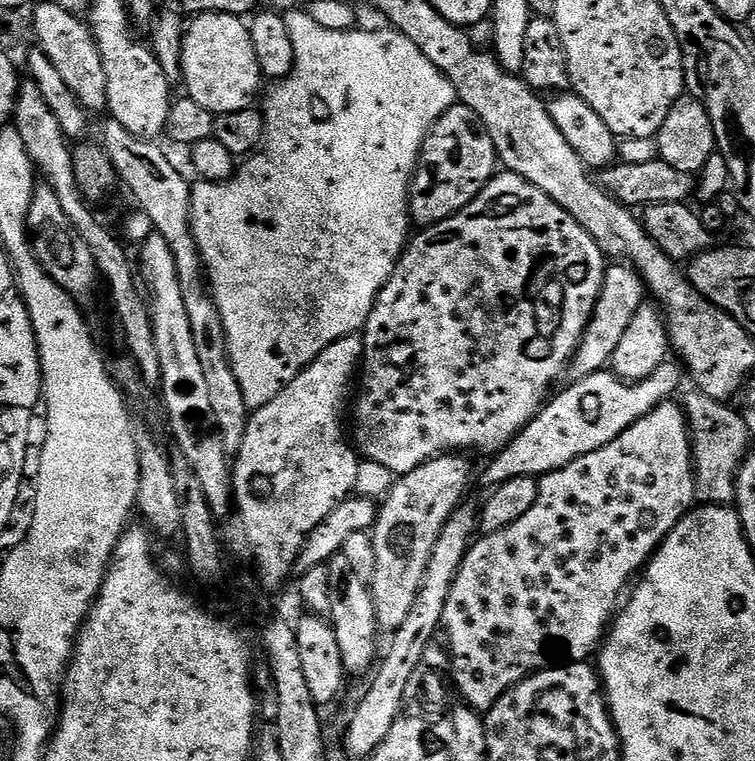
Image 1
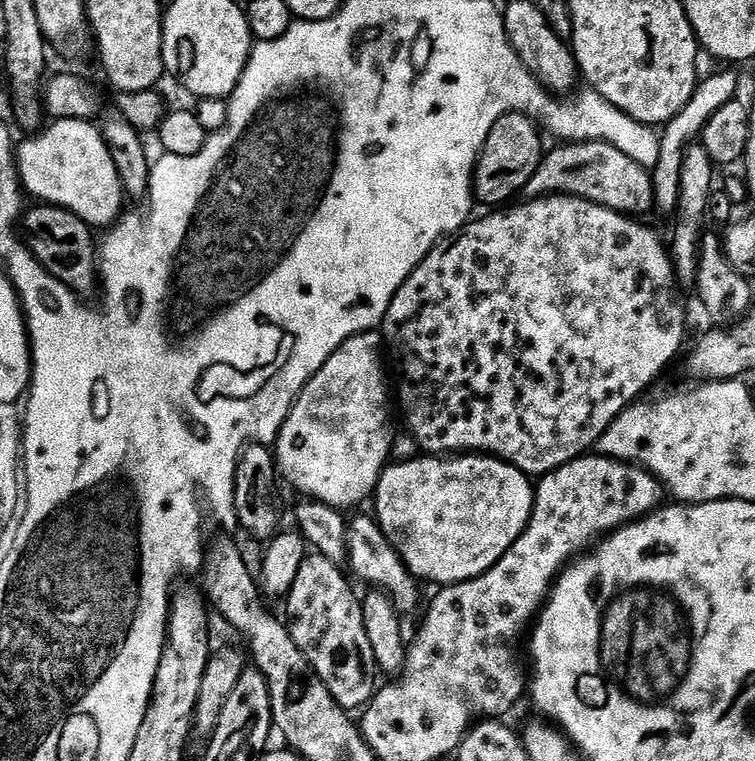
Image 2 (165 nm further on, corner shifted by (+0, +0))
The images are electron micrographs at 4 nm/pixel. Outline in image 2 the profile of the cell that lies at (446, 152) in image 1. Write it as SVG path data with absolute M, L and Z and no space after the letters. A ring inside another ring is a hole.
M509 110L497 118L494 126L487 128L488 133L480 148L480 155L476 157L472 174L472 195L479 203L480 200L484 204L498 203L504 191L541 159L540 136L535 127L537 125L524 113Z

